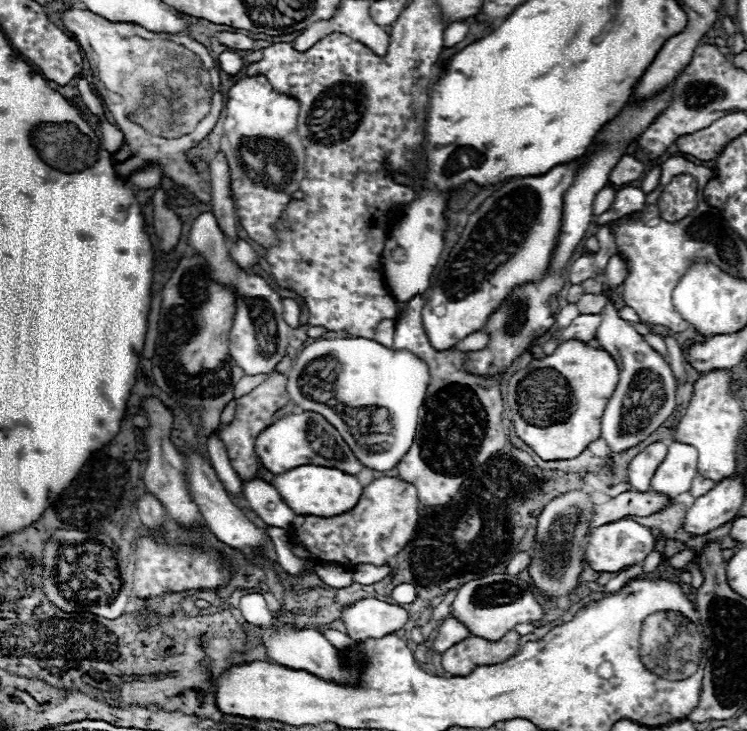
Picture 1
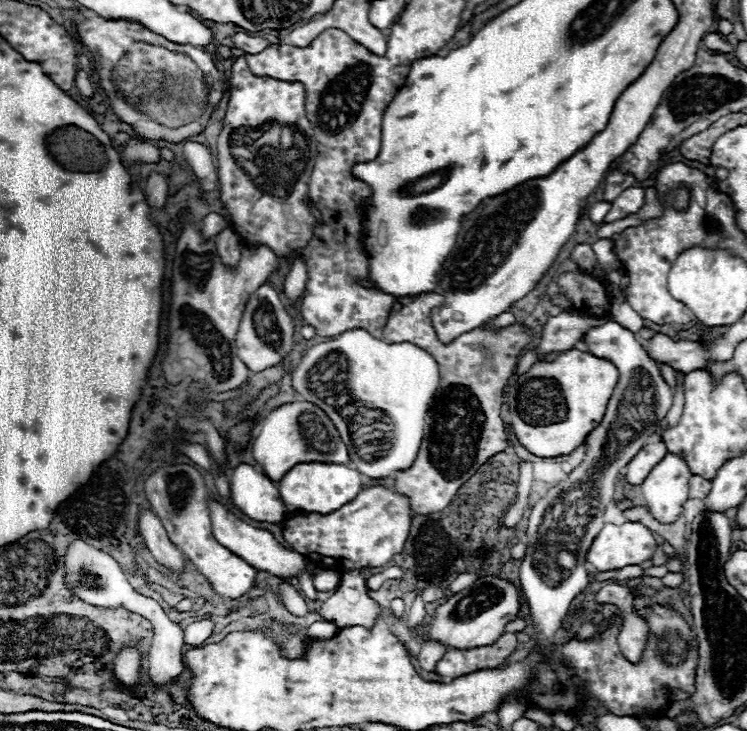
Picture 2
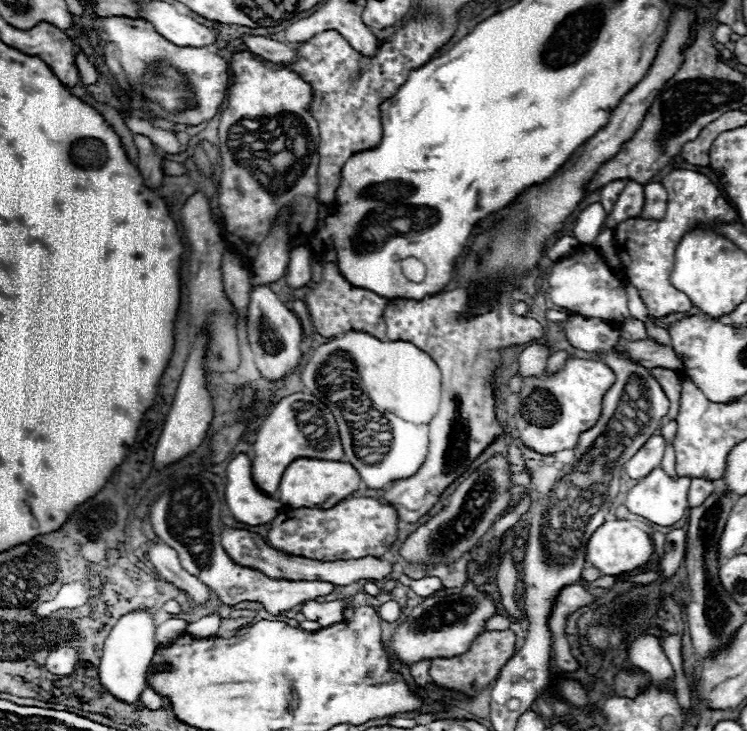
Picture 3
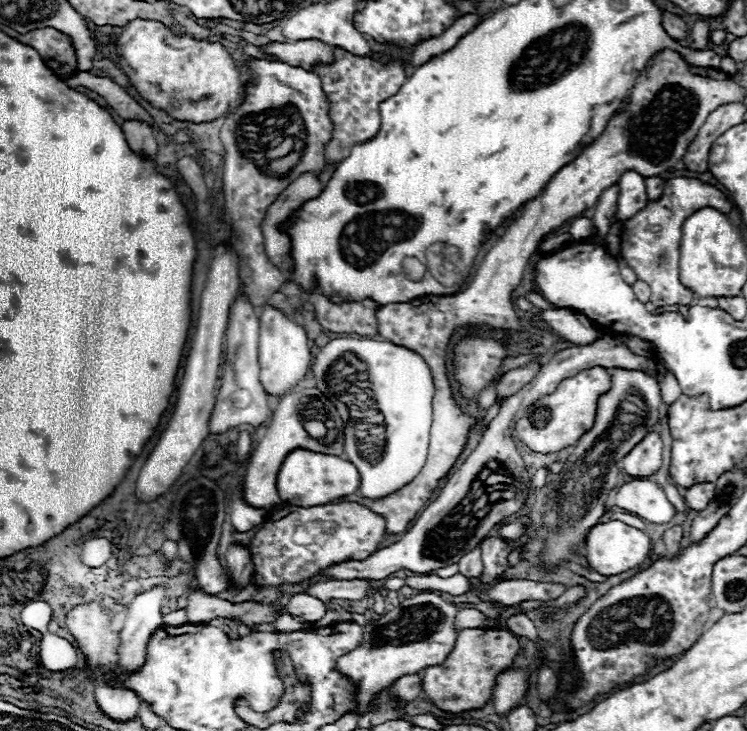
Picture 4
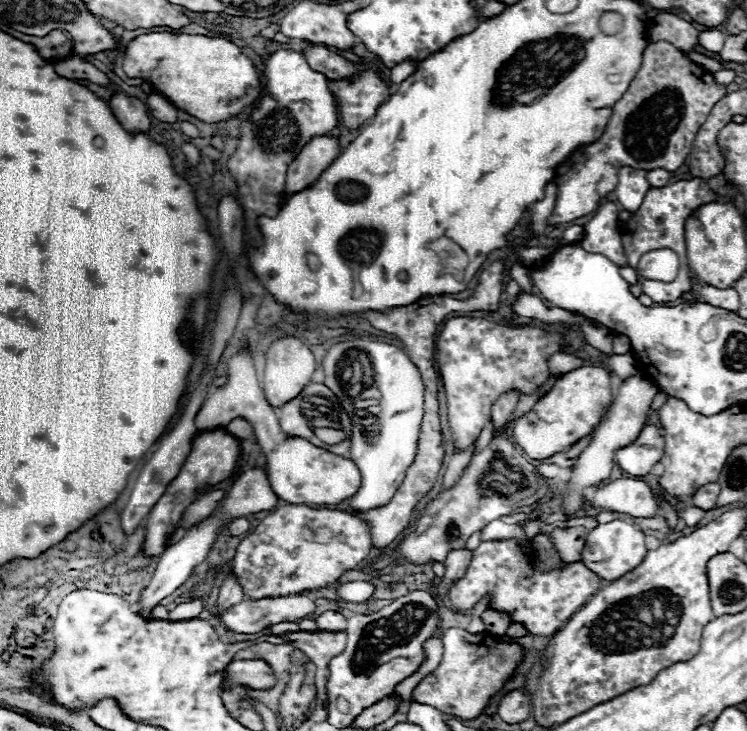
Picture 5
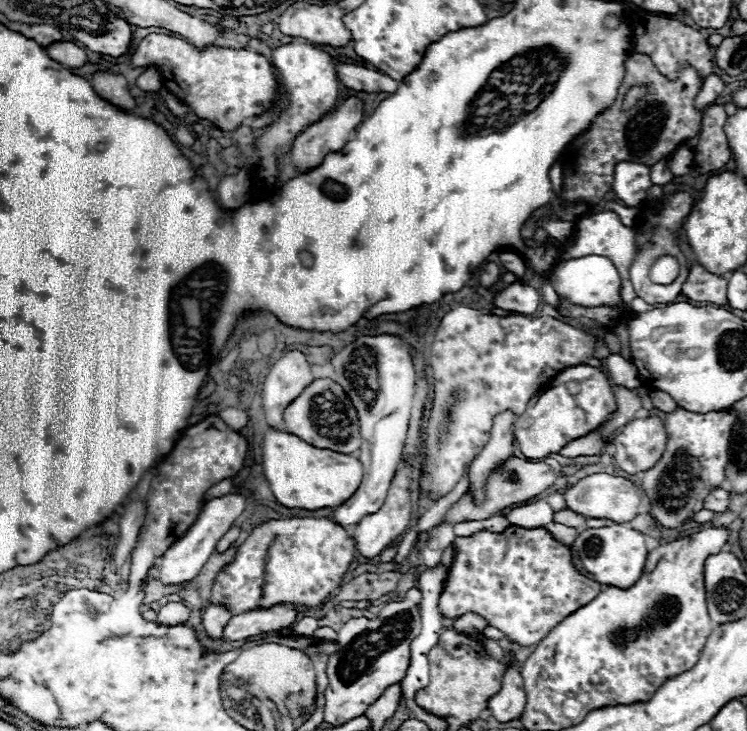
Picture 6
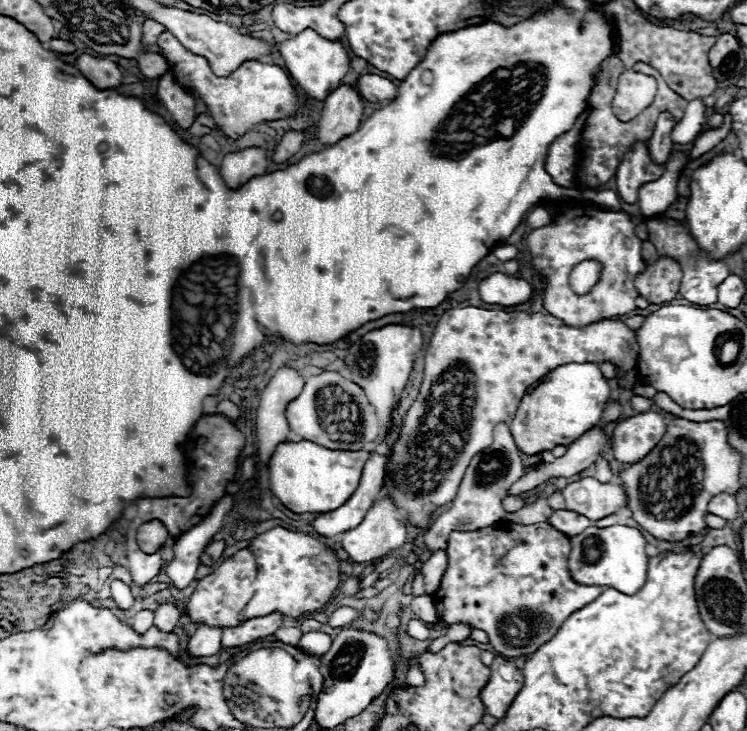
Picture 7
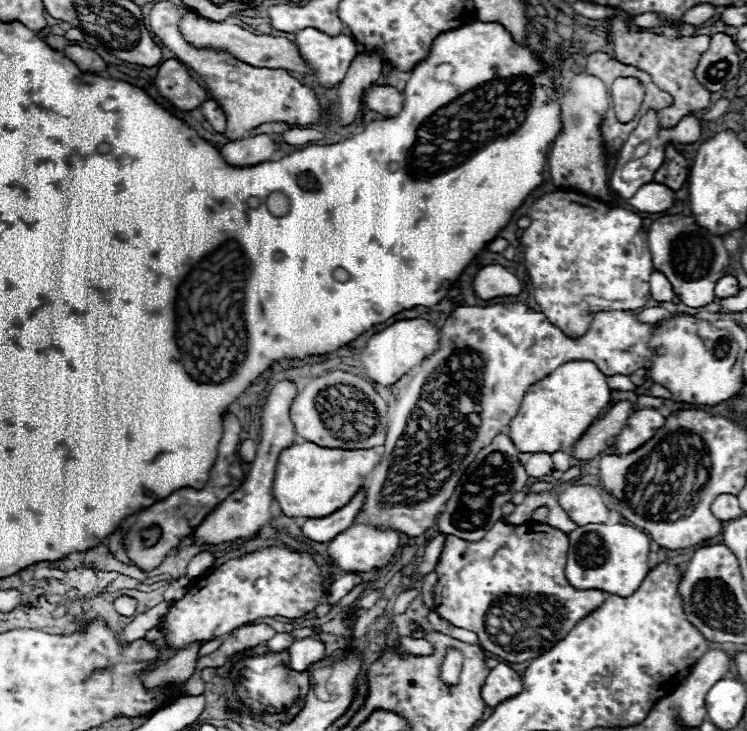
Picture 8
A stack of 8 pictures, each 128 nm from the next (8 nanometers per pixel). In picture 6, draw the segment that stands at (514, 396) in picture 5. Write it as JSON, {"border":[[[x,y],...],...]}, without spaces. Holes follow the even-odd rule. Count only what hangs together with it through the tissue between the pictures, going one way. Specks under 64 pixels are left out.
{"border":[[[504,410],[494,416],[492,430],[490,430],[490,442],[482,448],[482,452],[474,458],[470,466],[470,492],[476,500],[476,504],[484,502],[484,484],[490,476],[490,472],[502,464],[508,456],[512,456],[512,424],[516,414],[510,410]]]}

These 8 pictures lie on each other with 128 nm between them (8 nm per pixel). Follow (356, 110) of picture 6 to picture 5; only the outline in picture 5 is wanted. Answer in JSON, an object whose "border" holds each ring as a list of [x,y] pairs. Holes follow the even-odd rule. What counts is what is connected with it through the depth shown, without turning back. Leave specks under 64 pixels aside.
{"border":[[[330,134],[312,138],[290,164],[284,192],[288,196],[292,196],[296,192],[312,186],[320,178],[320,174],[338,158],[340,150],[342,148],[340,148],[338,140],[332,138]]]}

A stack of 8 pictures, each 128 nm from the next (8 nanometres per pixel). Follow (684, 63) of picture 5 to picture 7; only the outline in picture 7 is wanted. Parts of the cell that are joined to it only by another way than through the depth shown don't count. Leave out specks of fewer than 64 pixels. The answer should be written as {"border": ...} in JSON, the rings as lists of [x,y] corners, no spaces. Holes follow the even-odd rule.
{"border":[[[612,56],[608,58],[604,64],[602,64],[602,74],[598,76],[600,78],[600,84],[592,90],[592,96],[590,96],[590,116],[586,120],[586,128],[582,132],[582,138],[580,138],[580,160],[578,160],[578,166],[576,166],[576,180],[588,188],[600,188],[602,184],[606,184],[614,172],[616,172],[616,166],[620,164],[620,156],[624,152],[628,152],[634,142],[642,142],[648,146],[652,134],[654,134],[654,126],[656,126],[656,120],[662,112],[670,112],[672,118],[676,122],[680,122],[684,118],[684,110],[686,110],[686,100],[676,94],[674,90],[670,90],[666,86],[666,82],[660,78],[658,70],[654,70],[650,64],[644,64],[644,62],[636,62],[632,66],[634,72],[642,72],[642,74],[648,74],[652,78],[656,78],[658,82],[658,92],[656,92],[656,98],[654,102],[644,108],[644,112],[640,112],[636,118],[632,118],[630,122],[620,122],[618,118],[614,118],[612,114],[612,98],[616,94],[616,86],[618,86],[618,78],[620,74],[624,72],[624,64],[620,58]]]}

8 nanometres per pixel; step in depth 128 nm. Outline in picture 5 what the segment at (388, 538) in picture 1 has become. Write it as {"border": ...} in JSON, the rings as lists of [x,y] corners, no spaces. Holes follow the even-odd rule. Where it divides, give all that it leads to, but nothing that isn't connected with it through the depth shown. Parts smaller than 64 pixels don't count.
{"border":[[[286,504],[276,508],[266,516],[250,536],[246,536],[232,560],[232,570],[250,598],[266,598],[278,594],[300,594],[304,590],[314,590],[334,584],[346,570],[356,568],[372,550],[370,526],[354,512],[310,508],[306,504]]]}

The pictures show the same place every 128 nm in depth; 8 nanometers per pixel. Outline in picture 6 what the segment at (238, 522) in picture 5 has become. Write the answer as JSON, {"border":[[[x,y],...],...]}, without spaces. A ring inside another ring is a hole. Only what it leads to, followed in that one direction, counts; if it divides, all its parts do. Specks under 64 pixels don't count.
{"border":[[[230,528],[230,530],[222,536],[222,540],[216,544],[216,552],[228,550],[228,548],[238,540],[238,536],[240,536],[240,528]]]}

